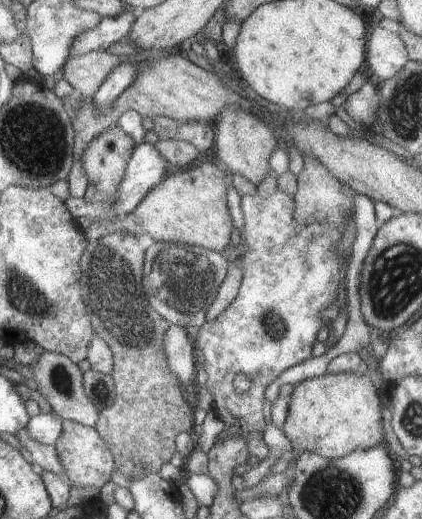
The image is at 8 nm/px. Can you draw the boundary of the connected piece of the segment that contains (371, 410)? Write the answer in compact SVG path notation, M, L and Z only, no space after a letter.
M326 373L294 386L282 431L290 439L295 452L309 451L333 460L355 449L365 450L385 443L382 407L369 374Z

